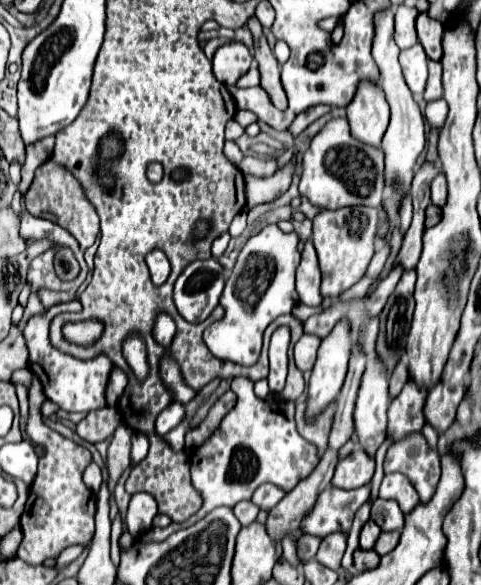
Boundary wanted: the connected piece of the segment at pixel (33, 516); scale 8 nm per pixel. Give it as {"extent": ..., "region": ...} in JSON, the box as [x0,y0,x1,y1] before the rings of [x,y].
{"extent":[17,374,95,564],"region":[[[33,374],[29,386],[29,420],[27,420],[27,436],[33,444],[43,444],[45,454],[39,458],[39,472],[35,482],[31,484],[29,498],[25,504],[25,512],[21,516],[23,542],[19,546],[17,556],[27,564],[43,564],[49,558],[57,558],[61,550],[73,544],[87,546],[95,532],[95,496],[83,484],[83,470],[91,462],[91,452],[73,440],[63,438],[55,430],[43,424],[41,420],[41,404],[45,402],[43,386],[39,378]]]}

